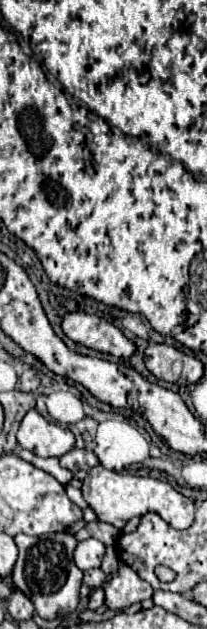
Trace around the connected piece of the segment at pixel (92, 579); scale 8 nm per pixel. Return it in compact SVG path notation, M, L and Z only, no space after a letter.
M100 568L84 572L84 584L90 588L100 588L104 584L104 580L106 580L106 574Z

